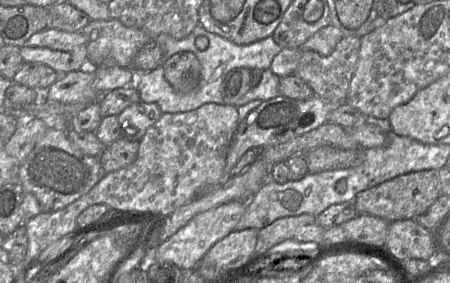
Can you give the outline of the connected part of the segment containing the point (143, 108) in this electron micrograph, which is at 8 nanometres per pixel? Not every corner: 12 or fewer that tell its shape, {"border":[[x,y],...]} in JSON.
{"border":[[139,102],[117,116],[122,137],[139,142],[161,115]]}

